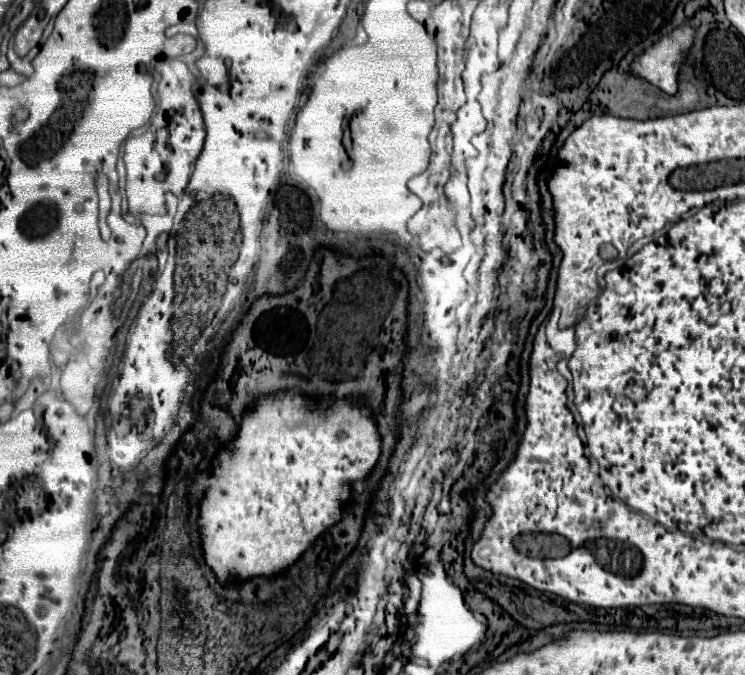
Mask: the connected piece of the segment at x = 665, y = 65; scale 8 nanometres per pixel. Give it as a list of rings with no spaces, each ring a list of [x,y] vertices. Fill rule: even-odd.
[[[688,24],[674,28],[656,44],[644,48],[630,64],[630,74],[644,78],[662,92],[674,96],[678,92],[678,74],[688,60],[696,30]]]

